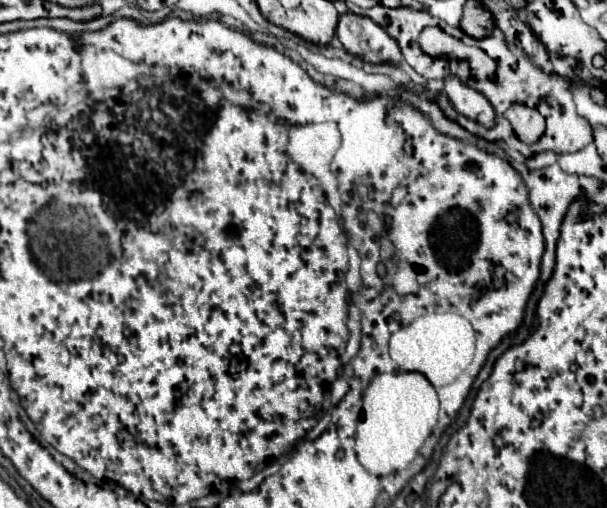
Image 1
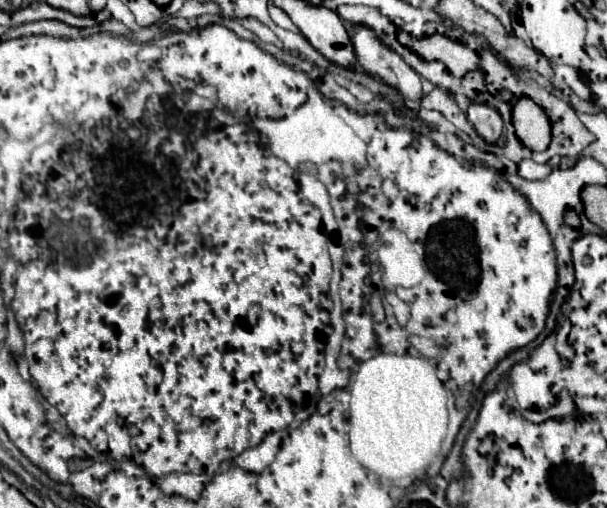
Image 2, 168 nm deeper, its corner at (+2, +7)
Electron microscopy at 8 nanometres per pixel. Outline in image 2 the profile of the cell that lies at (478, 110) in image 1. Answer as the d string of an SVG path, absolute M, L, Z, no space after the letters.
M468 105L468 121L486 143L498 143L502 137L502 117L490 105Z

